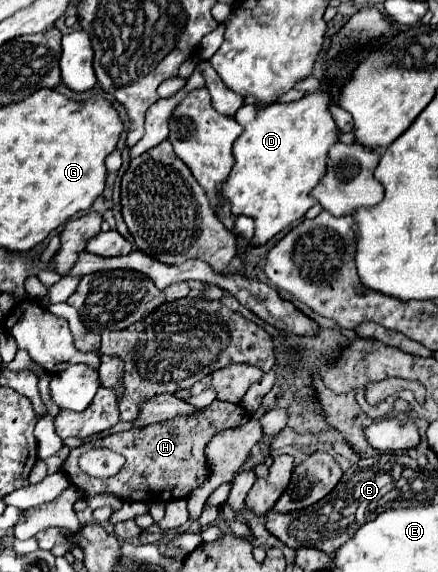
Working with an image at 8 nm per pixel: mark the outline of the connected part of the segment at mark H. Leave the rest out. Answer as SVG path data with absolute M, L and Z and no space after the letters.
M213 401L209 407L201 411L201 415L195 417L175 417L167 419L163 423L153 423L151 427L141 427L143 431L137 433L137 427L131 427L121 433L107 435L103 439L97 439L91 443L91 447L107 447L115 453L121 453L125 457L123 469L109 477L109 479L91 479L79 469L79 455L87 451L87 447L75 447L71 449L69 457L61 465L65 475L69 477L69 483L75 485L83 497L89 495L101 495L111 493L123 501L171 501L171 499L183 499L189 497L194 489L207 479L207 463L203 457L203 449L209 443L209 439L215 435L215 431L239 427L249 421L249 413L241 405L225 403L225 401Z

